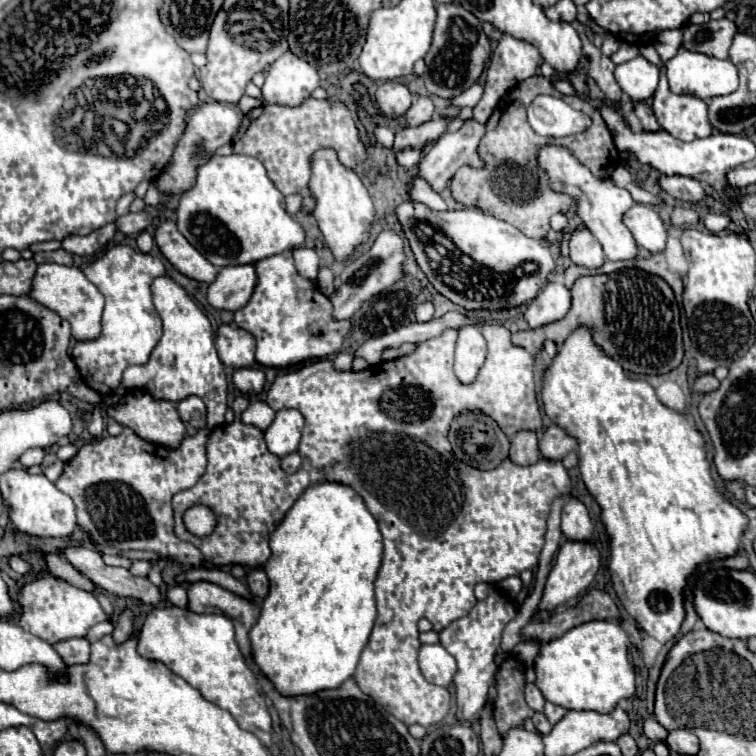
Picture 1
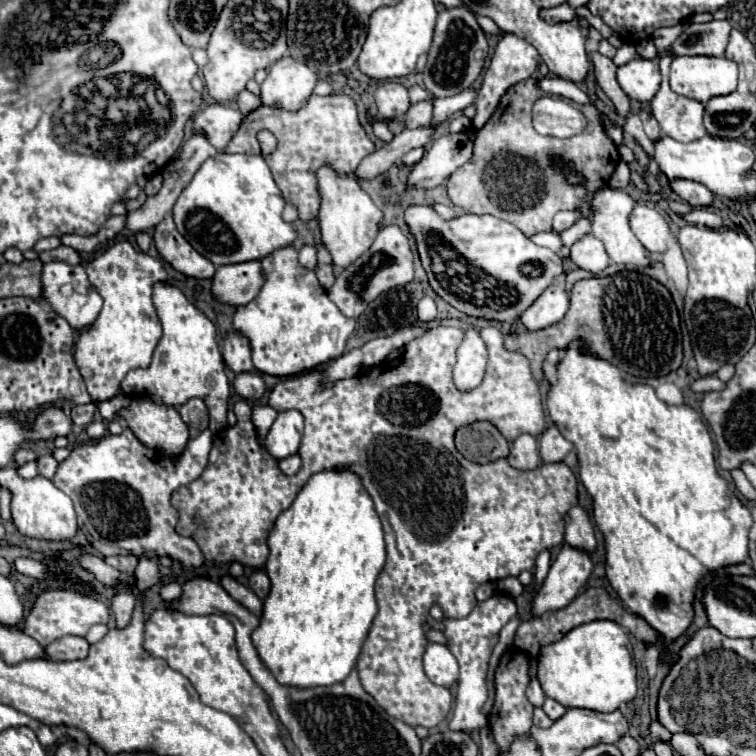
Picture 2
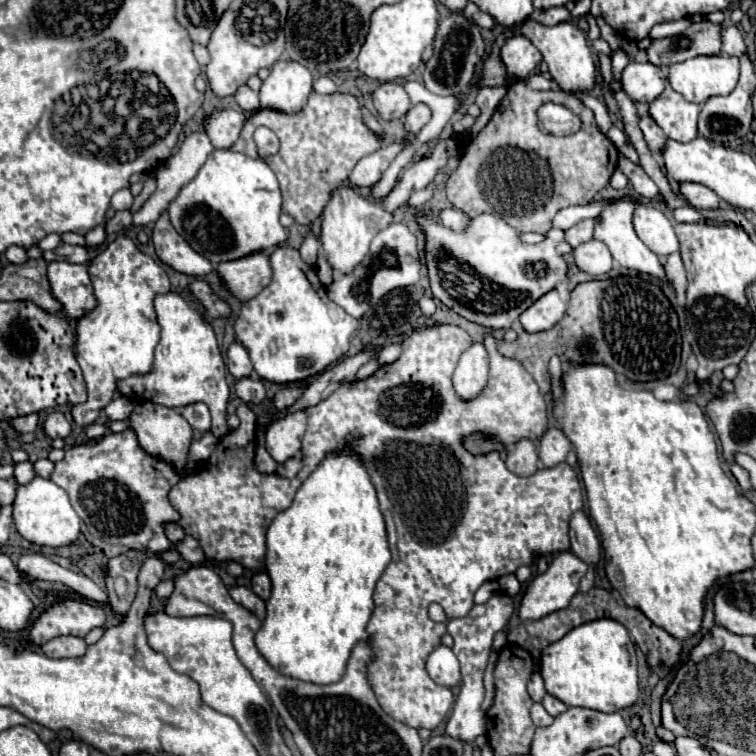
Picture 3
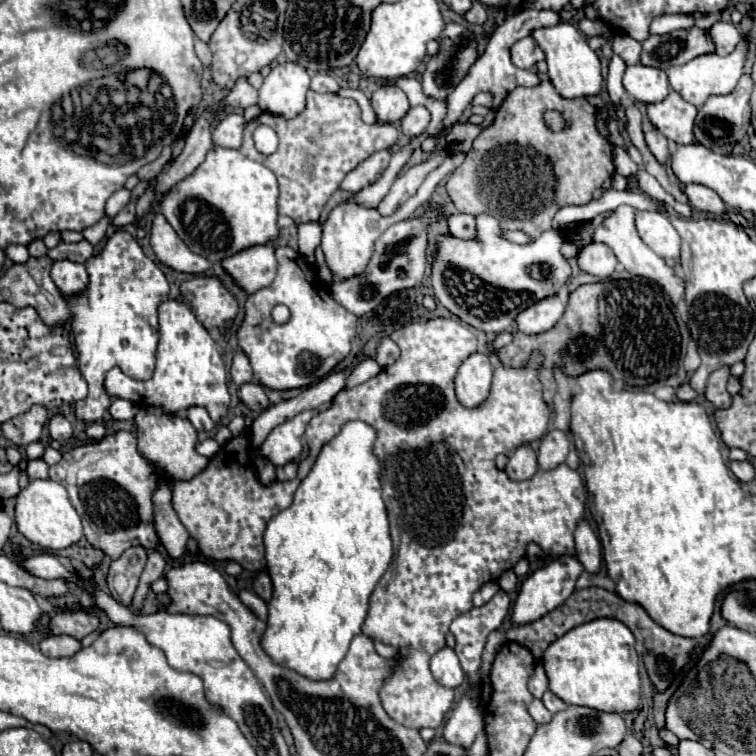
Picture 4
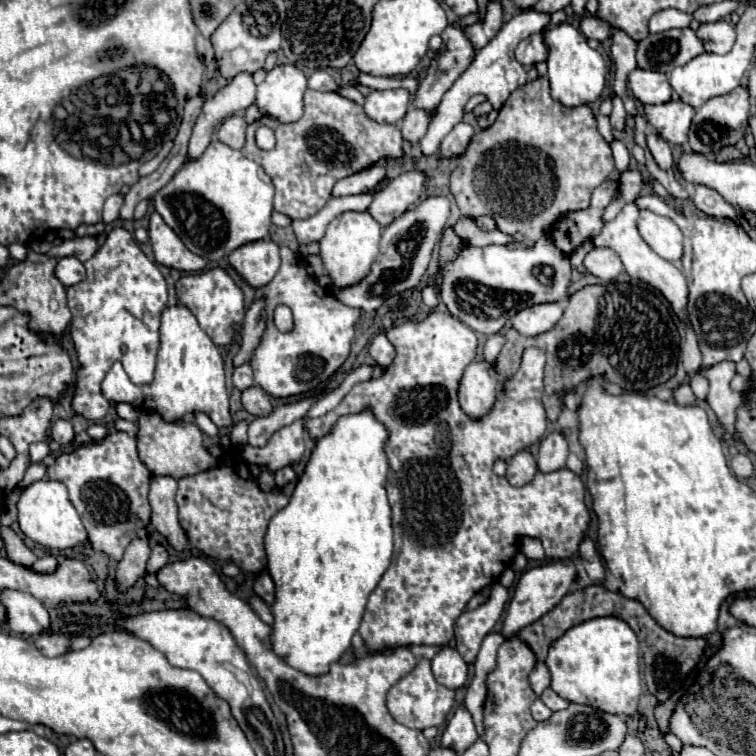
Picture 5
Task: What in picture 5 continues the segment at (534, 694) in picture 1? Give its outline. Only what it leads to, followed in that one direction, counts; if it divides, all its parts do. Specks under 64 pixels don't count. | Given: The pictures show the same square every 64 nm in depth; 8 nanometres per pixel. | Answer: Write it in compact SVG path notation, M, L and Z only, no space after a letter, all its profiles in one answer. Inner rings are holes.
M538 662L536 668L530 672L530 678L528 680L530 680L530 686L536 692L536 696L540 696L550 686L550 672L548 672L546 664L544 662Z

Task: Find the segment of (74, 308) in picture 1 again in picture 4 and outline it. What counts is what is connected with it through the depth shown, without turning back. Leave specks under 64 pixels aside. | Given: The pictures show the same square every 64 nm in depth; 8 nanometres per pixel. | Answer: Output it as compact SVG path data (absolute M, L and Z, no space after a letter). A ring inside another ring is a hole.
M62 260L62 262L54 262L50 276L56 284L56 288L60 290L60 294L64 298L70 296L78 296L86 290L88 286L88 272L84 264L76 264L70 260Z

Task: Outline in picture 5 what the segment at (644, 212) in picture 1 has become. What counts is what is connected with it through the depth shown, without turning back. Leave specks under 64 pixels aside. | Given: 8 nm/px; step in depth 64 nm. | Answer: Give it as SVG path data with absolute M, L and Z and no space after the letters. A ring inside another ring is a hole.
M640 210L638 230L644 242L662 258L666 260L680 260L682 258L682 232L680 228L650 210Z

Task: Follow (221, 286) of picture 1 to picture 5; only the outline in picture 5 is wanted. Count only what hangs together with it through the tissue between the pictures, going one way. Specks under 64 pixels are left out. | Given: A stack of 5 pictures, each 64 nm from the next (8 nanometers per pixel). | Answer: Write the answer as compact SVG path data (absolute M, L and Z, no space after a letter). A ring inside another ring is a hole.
M272 240L244 244L244 248L238 248L228 256L228 264L248 282L248 286L266 286L280 268L278 246Z

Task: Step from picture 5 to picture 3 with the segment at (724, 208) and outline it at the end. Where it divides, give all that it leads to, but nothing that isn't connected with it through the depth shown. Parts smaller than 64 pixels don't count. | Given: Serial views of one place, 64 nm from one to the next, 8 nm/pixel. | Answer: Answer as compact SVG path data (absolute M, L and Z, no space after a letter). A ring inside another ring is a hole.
M680 182L680 194L688 200L690 206L698 210L714 210L718 208L718 196L710 188L696 182Z

